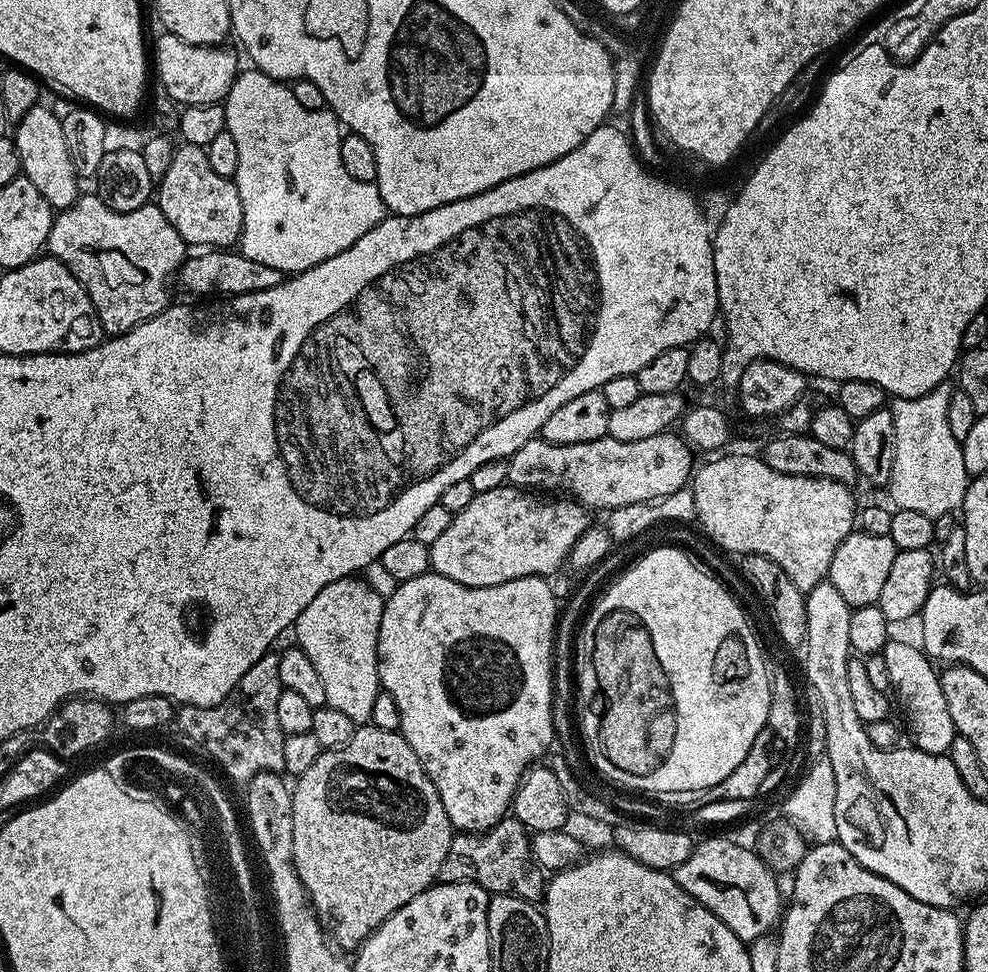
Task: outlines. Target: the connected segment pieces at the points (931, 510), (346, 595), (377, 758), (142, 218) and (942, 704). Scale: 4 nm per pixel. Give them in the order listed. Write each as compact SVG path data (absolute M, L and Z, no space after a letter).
M945 382L918 398L891 401L896 449L892 479L886 488L892 491L896 508L935 517L947 512L955 513L963 505L970 477L962 462L960 440L954 438L950 422L946 422L946 406L950 406L953 391L953 385Z
M349 578L330 582L318 594L314 594L314 602L298 614L294 625L295 643L310 658L314 670L318 670L318 678L322 682L322 690L326 690L326 705L341 714L346 714L353 725L360 726L371 721L374 710L374 698L380 691L378 678L378 626L382 622L382 610L385 597L379 596L364 578Z
M371 722L357 727L351 738L340 747L321 751L318 762L314 762L314 766L310 766L310 770L306 770L306 774L298 777L292 788L292 817L294 818L292 862L296 867L296 877L300 879L308 895L308 901L311 902L316 916L320 919L320 927L330 937L331 943L340 950L359 948L361 942L383 920L390 918L390 914L394 914L394 910L406 906L406 902L410 902L410 898L422 894L422 890L437 883L442 861L446 859L446 850L450 850L450 842L454 835L452 823L446 814L446 806L442 806L442 798L438 798L438 790L434 786L434 782L430 782L422 762L418 762L418 754L414 754L414 750L399 731L382 730Z
M82 194L70 207L61 208L55 213L46 252L55 260L61 260L70 270L70 274L80 280L80 285L87 290L105 333L108 336L121 336L134 326L154 318L163 308L169 307L168 283L171 280L173 283L189 255L190 248L184 243L178 230L174 230L174 226L166 222L166 214L162 214L162 210L156 207L155 203L144 204L138 210L119 212L110 210L110 206L106 206L106 202L102 202L98 195Z
M885 647L882 655L886 662L886 674L890 674L890 688L894 693L895 703L896 700L900 703L904 720L908 723L908 732L912 735L911 743L926 754L943 756L957 734L954 721L950 718L950 710L946 706L946 694L942 694L937 665L929 660L923 647L892 647Z

